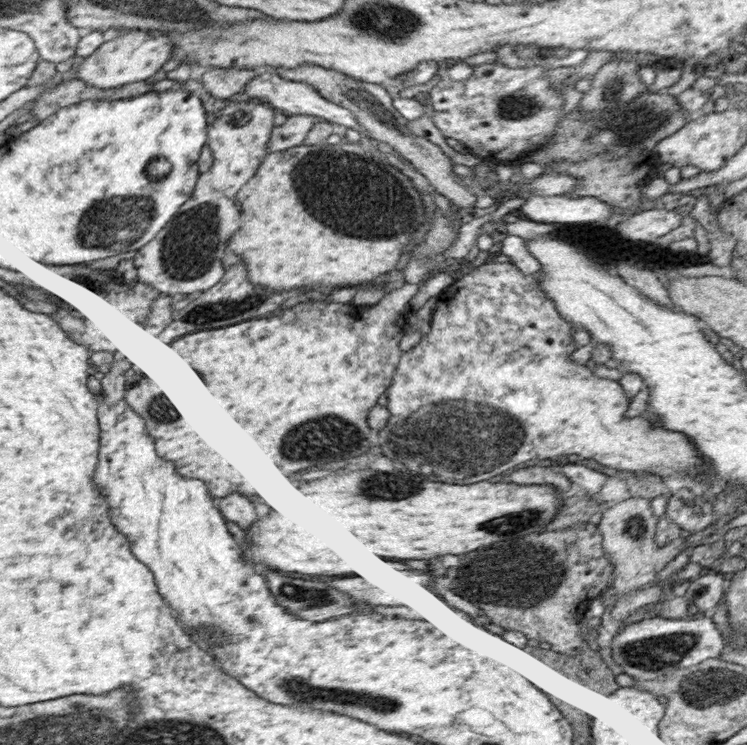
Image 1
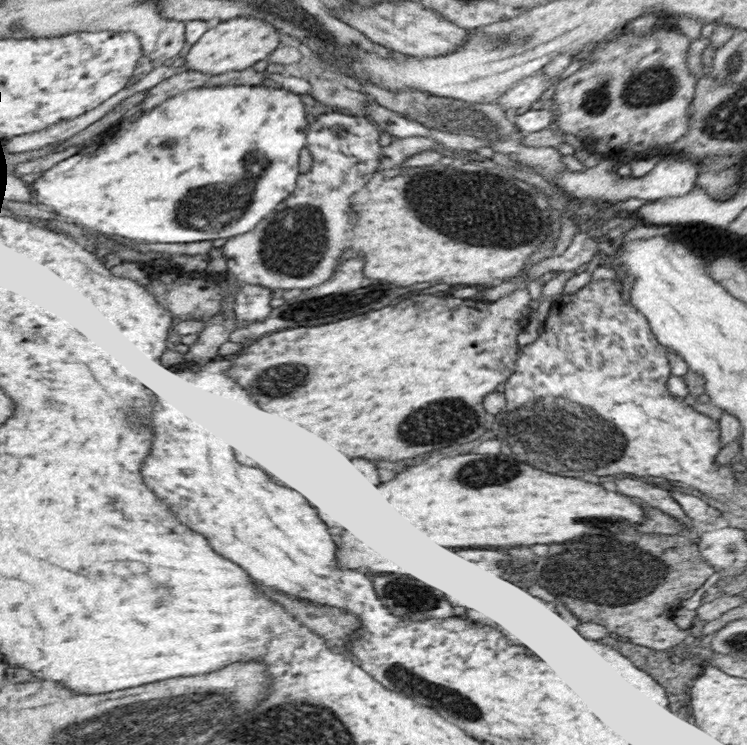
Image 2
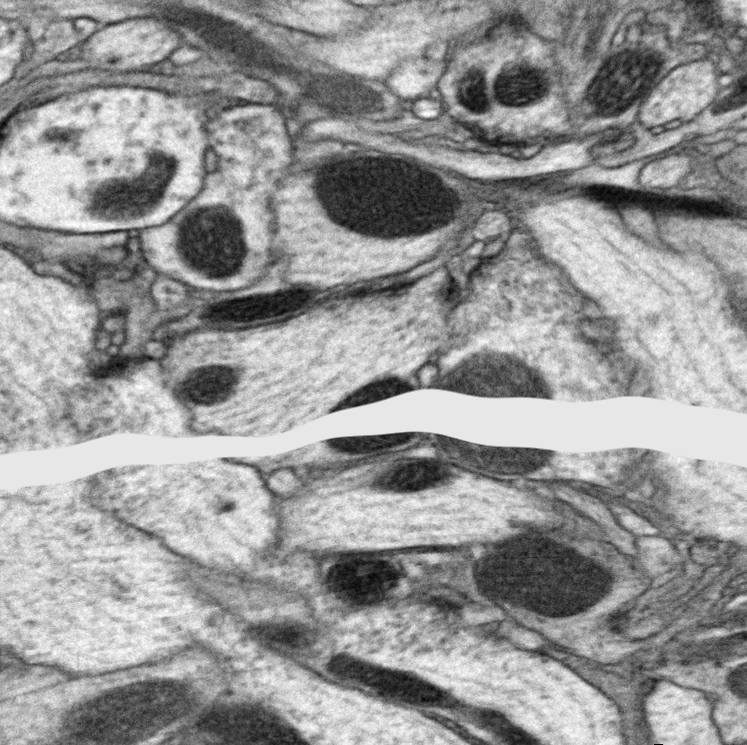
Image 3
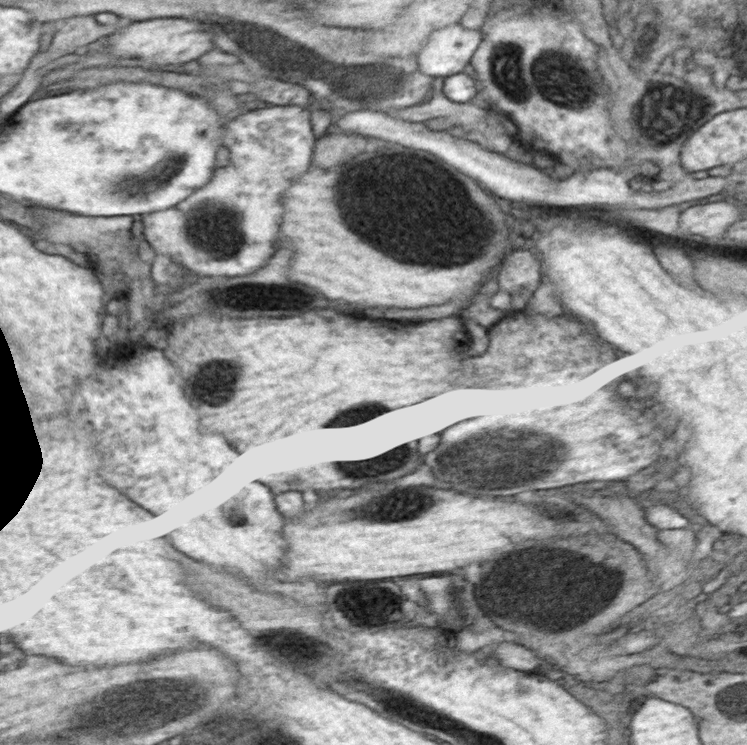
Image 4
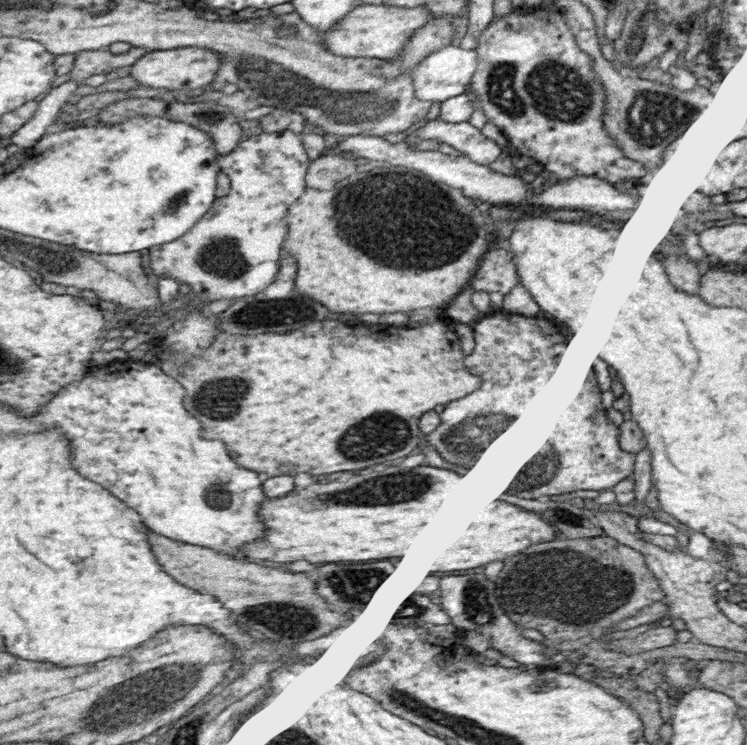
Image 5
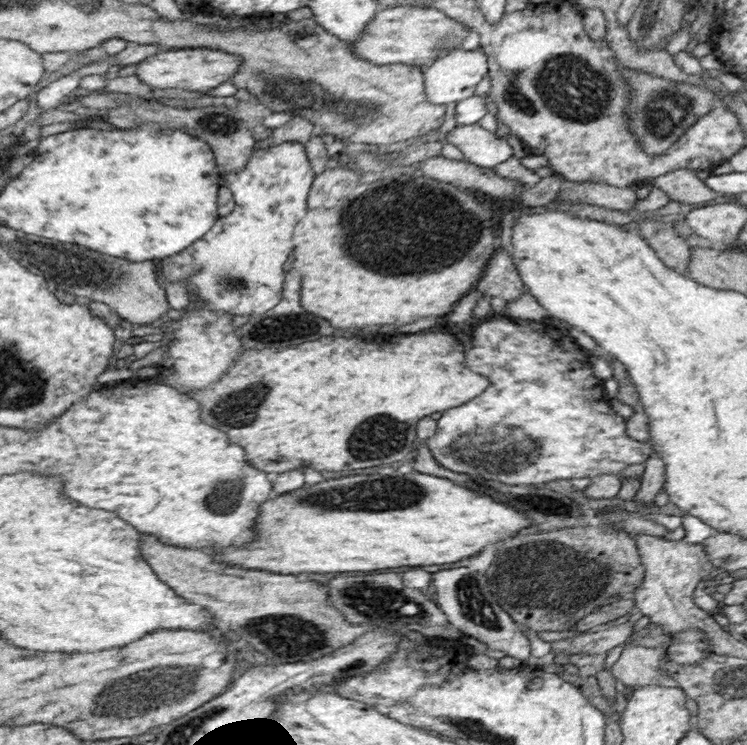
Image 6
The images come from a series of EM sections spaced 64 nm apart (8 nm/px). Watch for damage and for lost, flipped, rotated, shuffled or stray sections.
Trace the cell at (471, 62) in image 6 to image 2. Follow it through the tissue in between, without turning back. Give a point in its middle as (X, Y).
(527, 91)

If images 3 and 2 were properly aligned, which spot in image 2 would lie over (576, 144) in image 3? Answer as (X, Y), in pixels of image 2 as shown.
(690, 166)

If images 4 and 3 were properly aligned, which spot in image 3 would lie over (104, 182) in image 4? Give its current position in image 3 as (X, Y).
(96, 195)

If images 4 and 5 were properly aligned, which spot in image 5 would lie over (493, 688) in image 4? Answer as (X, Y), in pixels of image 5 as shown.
(507, 685)

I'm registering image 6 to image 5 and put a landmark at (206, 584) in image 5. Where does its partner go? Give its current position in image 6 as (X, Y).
(204, 593)

